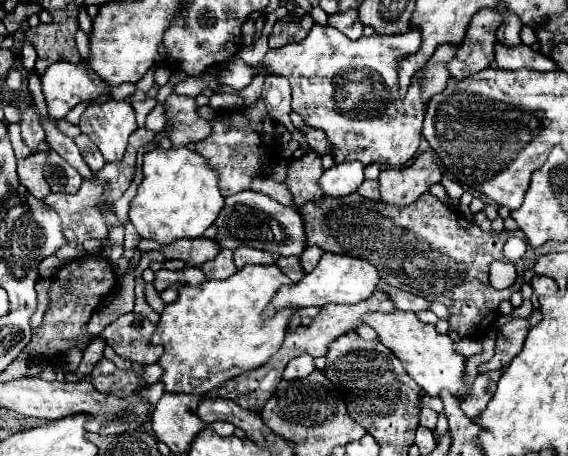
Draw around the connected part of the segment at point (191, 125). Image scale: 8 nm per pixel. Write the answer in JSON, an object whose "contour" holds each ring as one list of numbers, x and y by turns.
{"contour":[[168,96,166,110,166,134,172,142,172,148,182,148,196,144,210,136,212,126,208,120,202,120,196,112,196,100,190,96]]}

